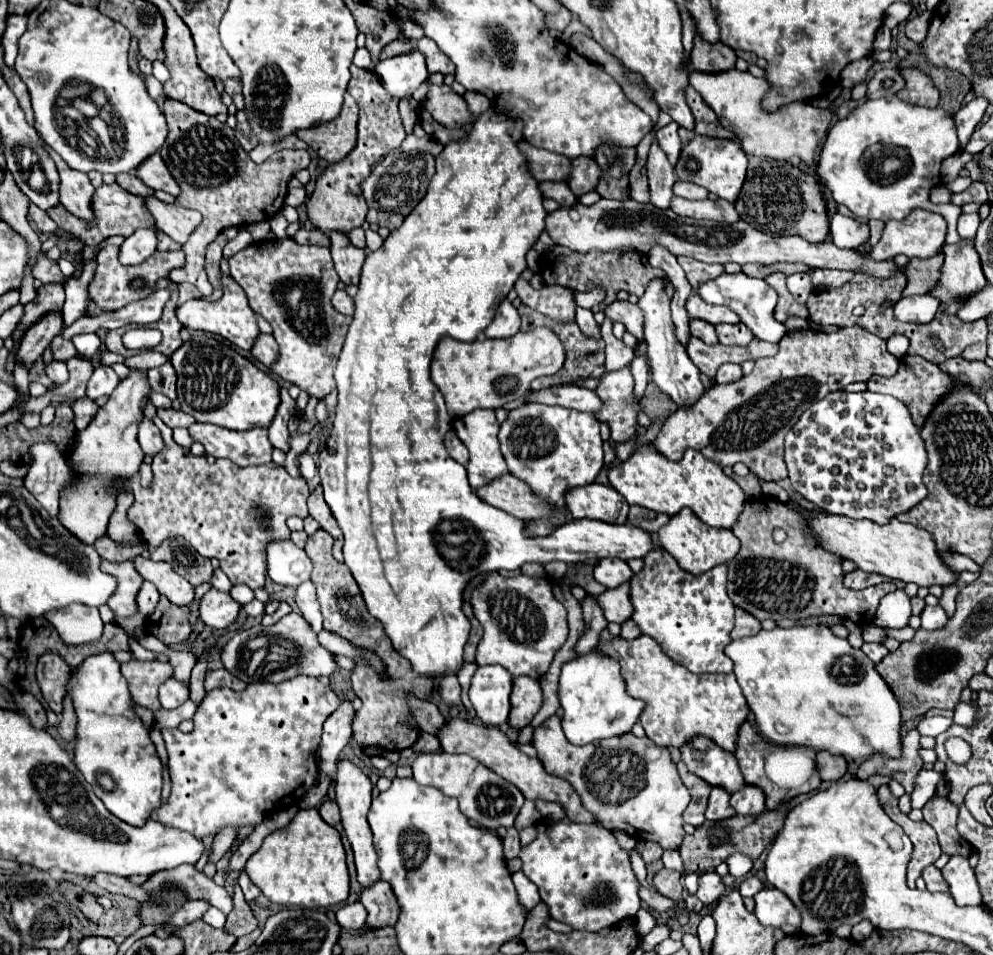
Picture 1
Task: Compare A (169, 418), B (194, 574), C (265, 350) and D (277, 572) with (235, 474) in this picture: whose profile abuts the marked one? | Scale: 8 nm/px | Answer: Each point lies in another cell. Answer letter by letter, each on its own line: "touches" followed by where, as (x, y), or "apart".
A: touches (164, 422)
B: touches (187, 542)
C: apart
D: touches (266, 550)

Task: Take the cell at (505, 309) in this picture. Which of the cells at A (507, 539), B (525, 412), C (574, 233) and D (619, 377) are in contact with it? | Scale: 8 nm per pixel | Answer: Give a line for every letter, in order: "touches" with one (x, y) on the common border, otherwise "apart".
A: touches (493, 317)
B: apart
C: apart
D: apart

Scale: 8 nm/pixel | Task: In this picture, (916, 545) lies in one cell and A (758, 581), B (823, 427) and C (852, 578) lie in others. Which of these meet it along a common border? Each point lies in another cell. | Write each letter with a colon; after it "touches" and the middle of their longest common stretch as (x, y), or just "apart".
A: touches (807, 534)
B: touches (856, 518)
C: touches (873, 572)

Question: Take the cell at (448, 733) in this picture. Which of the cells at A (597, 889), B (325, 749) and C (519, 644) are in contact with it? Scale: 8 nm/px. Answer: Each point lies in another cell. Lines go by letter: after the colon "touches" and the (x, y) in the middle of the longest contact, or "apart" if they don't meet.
A: touches (579, 822)
B: apart
C: apart

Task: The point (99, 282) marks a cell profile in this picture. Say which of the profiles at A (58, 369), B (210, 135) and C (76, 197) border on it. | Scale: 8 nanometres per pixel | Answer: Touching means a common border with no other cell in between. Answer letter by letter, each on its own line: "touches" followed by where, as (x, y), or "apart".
A: apart
B: touches (181, 265)
C: apart

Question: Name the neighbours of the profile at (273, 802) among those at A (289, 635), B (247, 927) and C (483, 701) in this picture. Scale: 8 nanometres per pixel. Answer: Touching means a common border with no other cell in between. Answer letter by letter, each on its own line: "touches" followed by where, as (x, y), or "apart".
A: touches (284, 680)
B: apart
C: apart

